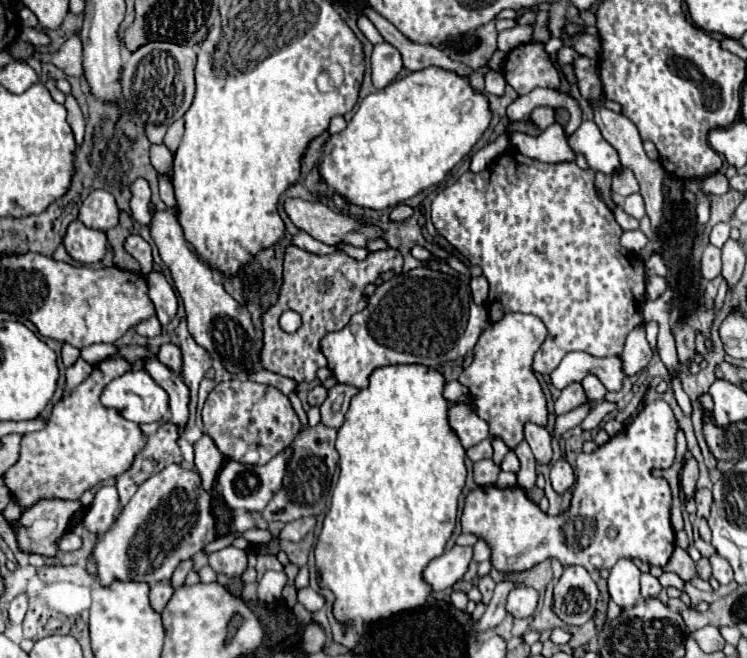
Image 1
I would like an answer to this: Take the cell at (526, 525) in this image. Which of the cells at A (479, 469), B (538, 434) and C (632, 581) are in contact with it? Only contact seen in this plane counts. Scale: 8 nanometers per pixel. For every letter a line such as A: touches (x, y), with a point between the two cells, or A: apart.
A: touches (486, 486)
B: apart
C: touches (620, 558)

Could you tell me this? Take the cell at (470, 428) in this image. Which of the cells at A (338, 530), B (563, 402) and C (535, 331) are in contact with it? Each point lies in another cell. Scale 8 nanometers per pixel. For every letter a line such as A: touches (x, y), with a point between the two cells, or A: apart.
A: touches (454, 429)
B: apart
C: touches (484, 421)

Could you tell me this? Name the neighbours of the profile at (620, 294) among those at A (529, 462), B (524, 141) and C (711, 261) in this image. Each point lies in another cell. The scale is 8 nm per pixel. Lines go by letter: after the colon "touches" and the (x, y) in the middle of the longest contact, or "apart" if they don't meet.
A: apart
B: touches (539, 159)
C: apart

